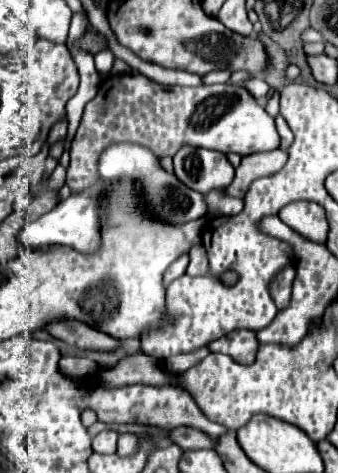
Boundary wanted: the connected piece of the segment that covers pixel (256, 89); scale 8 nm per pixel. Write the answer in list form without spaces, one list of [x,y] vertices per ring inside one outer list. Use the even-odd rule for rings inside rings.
[[[259,76],[249,78],[247,82],[243,82],[243,86],[245,86],[245,88],[249,90],[249,94],[251,94],[253,98],[257,98],[257,100],[263,100],[263,98],[267,96],[267,92],[269,92],[267,82],[265,82],[263,78],[259,78]]]

